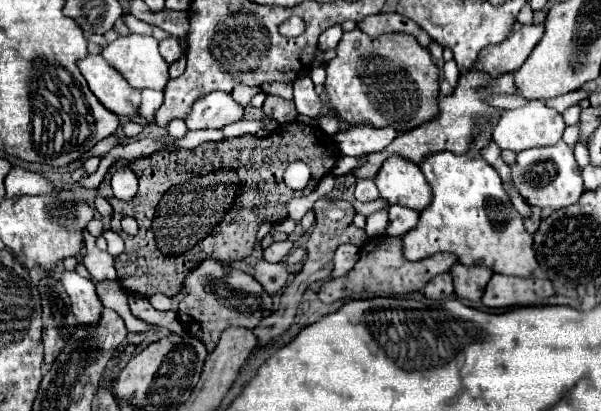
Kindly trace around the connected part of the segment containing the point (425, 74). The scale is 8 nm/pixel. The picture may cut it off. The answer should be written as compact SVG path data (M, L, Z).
M358 28L344 32L336 56L326 64L328 106L350 126L392 126L398 132L426 122L438 112L438 68L412 34L392 32L370 38Z

